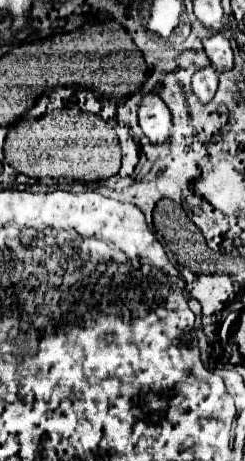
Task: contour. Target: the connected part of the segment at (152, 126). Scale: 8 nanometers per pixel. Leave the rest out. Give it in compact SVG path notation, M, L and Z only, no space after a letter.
M154 94L144 96L142 106L138 110L138 120L140 120L144 134L148 136L152 144L164 144L170 140L172 126L174 126L172 114L158 96Z

